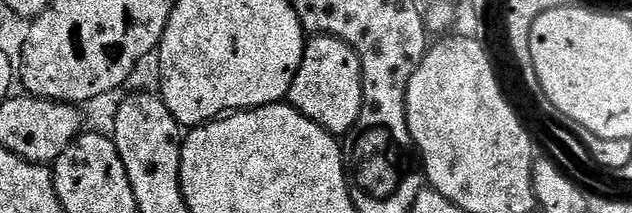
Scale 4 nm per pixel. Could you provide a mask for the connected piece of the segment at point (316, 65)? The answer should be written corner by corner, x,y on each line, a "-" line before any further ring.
313,36
305,44
304,58
286,101
333,137
343,138
362,115
362,63
356,52
337,37

